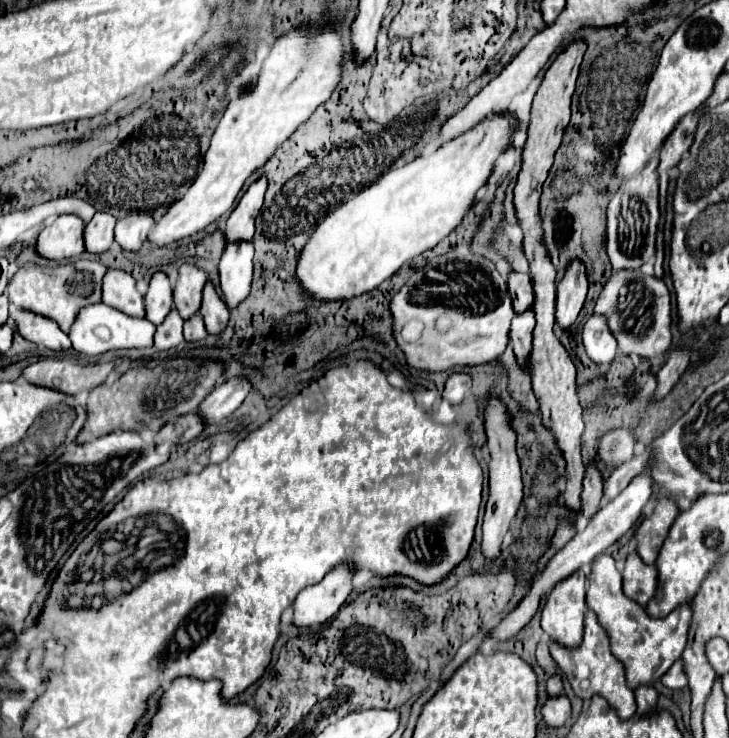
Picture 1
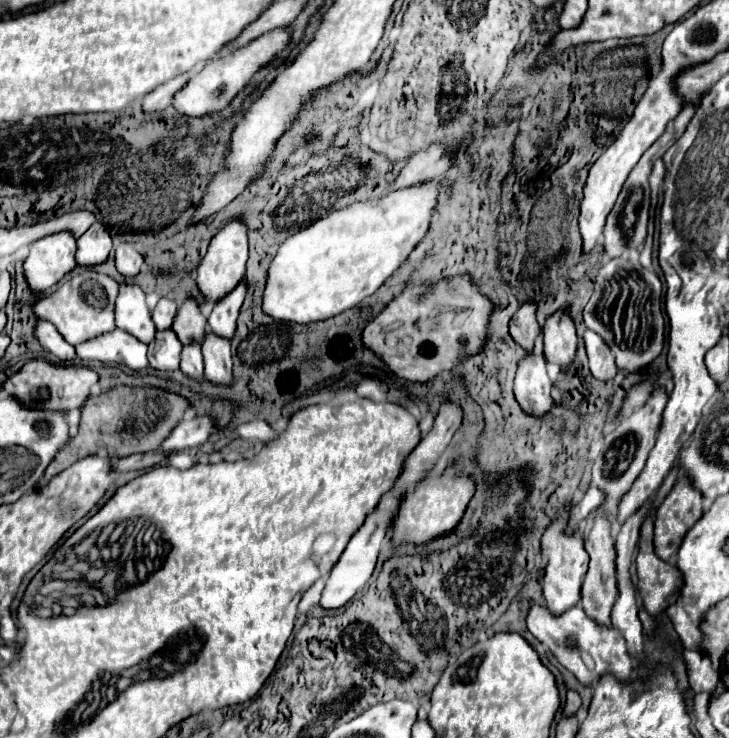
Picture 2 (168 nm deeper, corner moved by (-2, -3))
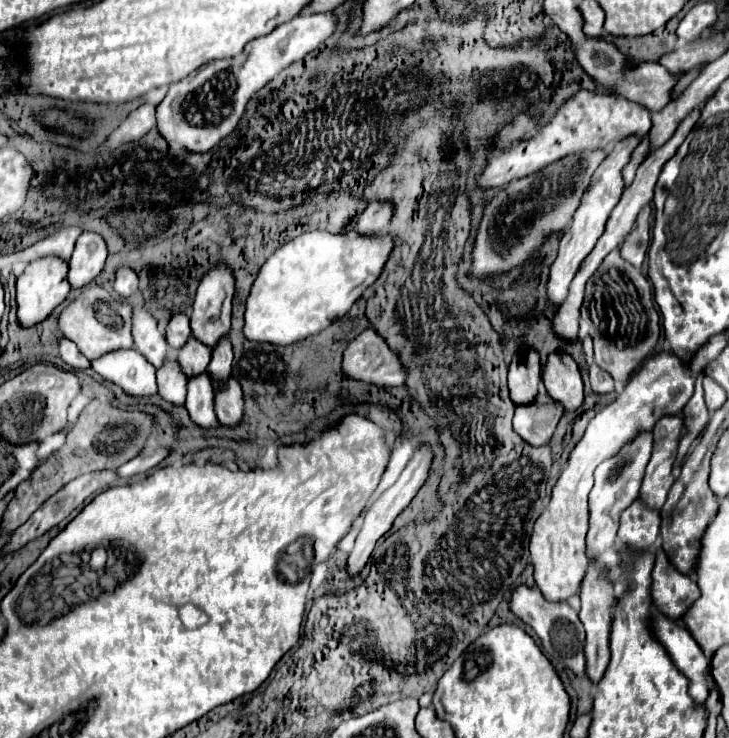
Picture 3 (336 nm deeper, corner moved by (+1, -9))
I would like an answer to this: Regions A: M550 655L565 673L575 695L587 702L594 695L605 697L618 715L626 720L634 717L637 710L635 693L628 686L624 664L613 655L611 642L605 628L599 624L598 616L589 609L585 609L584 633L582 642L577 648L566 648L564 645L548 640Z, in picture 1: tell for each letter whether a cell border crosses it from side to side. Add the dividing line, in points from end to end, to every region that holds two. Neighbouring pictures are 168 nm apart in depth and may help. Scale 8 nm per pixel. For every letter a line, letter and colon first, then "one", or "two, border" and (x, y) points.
A: one

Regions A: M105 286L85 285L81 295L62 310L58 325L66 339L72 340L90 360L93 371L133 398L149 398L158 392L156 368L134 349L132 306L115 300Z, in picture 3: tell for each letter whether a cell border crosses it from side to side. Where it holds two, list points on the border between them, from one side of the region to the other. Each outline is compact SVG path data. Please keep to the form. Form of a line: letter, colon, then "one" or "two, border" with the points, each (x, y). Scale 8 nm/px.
A: two, border (133, 349), (114, 350), (90, 361)

